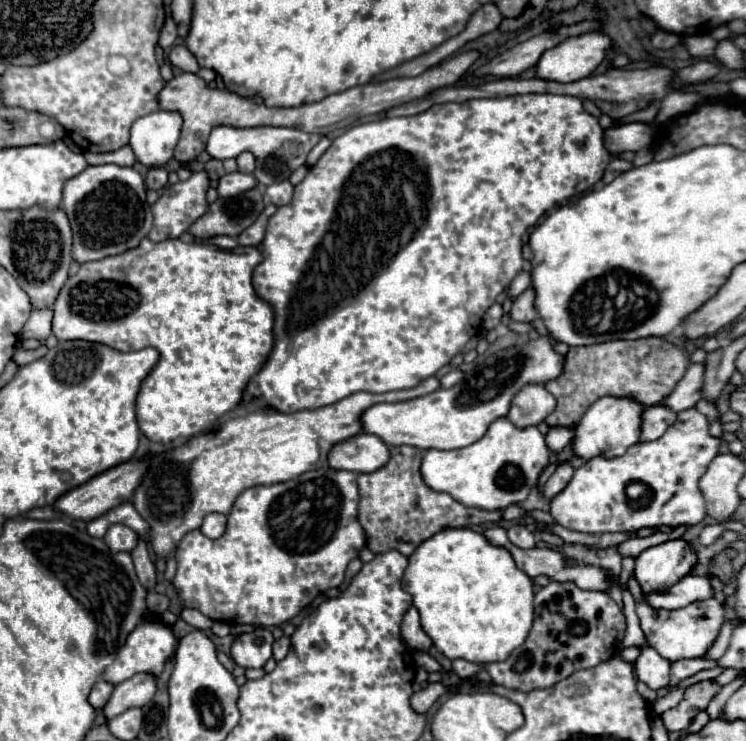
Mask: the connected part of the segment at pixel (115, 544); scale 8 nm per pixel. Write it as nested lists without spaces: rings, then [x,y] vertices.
[[[114,524],[114,526],[108,528],[108,532],[104,536],[104,542],[114,552],[130,552],[138,542],[138,534],[124,524]]]

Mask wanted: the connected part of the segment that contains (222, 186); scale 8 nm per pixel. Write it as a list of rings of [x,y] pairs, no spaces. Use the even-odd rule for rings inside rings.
[[[232,172],[232,174],[224,174],[218,180],[218,196],[234,196],[240,194],[242,190],[248,190],[250,186],[258,186],[258,182],[254,180],[254,176],[250,174],[242,174],[242,172]]]

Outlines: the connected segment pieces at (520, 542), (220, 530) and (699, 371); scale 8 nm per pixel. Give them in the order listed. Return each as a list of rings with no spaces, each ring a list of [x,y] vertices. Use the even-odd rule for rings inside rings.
[[[514,524],[512,528],[508,528],[508,540],[522,548],[522,550],[528,550],[528,548],[534,548],[536,546],[536,538],[530,530],[526,530],[524,524]]]
[[[208,514],[202,522],[202,534],[208,538],[220,538],[226,530],[226,516],[224,514]]]
[[[690,364],[684,378],[674,388],[674,394],[666,398],[666,406],[670,406],[674,412],[682,412],[688,408],[694,408],[696,402],[702,398],[702,382],[704,382],[704,364]]]

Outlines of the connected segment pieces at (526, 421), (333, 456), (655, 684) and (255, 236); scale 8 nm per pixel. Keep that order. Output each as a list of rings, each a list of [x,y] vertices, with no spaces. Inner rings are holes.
[[[526,384],[512,398],[506,418],[518,428],[526,428],[532,424],[536,426],[550,414],[550,410],[554,410],[554,402],[554,396],[542,384]]]
[[[356,434],[344,442],[338,442],[328,452],[328,464],[334,470],[350,472],[374,472],[386,464],[390,456],[388,446],[374,434]]]
[[[646,646],[634,662],[634,672],[640,682],[658,690],[670,684],[670,662],[664,660],[654,648]]]
[[[268,204],[268,206],[262,210],[262,214],[258,216],[258,220],[238,236],[238,244],[240,244],[240,246],[260,246],[260,242],[262,242],[262,238],[264,238],[266,222],[268,222],[268,218],[270,218],[274,212],[276,212],[276,206],[274,206],[274,204]]]

